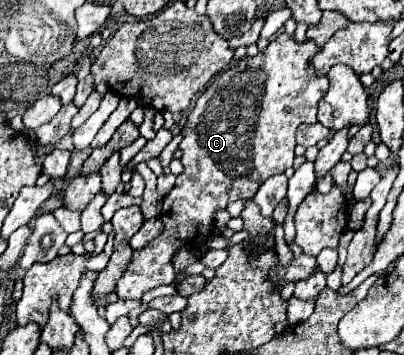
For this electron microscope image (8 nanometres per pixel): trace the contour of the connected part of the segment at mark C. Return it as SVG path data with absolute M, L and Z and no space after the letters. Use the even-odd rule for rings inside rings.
M279 33L263 53L233 63L201 93L183 125L183 141L179 143L185 171L161 205L165 229L143 249L133 251L131 265L117 283L119 299L141 299L145 291L171 285L177 277L171 265L173 255L189 243L207 241L215 211L237 199L253 199L267 177L293 165L295 131L301 123L317 123L317 103L329 87L327 77L317 75L311 67L317 51L313 41L297 43L291 35Z

